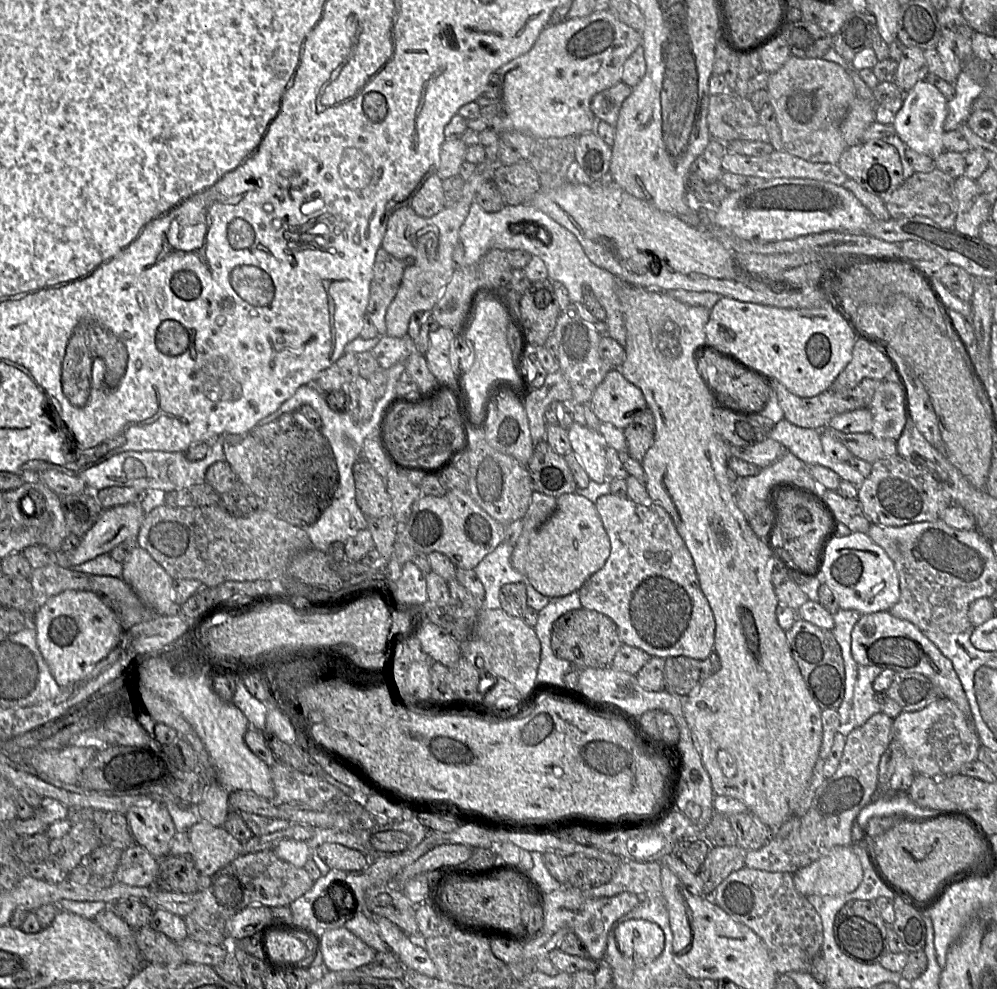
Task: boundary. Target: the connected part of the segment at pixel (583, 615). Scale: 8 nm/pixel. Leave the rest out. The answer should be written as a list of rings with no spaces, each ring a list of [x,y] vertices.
[[[580,608],[568,611],[553,623],[551,629],[551,648],[555,656],[578,668],[610,667],[622,644],[613,620],[595,610]]]

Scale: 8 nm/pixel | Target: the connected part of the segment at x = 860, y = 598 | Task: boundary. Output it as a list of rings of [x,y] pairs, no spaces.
[[[853,532],[833,539],[826,551],[821,579],[834,592],[841,609],[857,610],[862,615],[888,611],[900,598],[893,561],[867,533]]]

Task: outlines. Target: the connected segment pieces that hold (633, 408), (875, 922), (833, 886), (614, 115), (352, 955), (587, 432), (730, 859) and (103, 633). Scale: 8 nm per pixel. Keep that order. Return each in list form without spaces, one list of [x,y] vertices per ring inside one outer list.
[[[618,368],[606,374],[590,402],[601,423],[610,423],[622,430],[648,409],[642,391],[629,382]]]
[[[851,900],[844,904],[835,916],[833,934],[839,948],[863,964],[877,964],[889,952],[887,943],[888,926],[873,901]]]
[[[835,846],[810,865],[792,874],[795,889],[804,896],[851,893],[863,879],[854,846]]]
[[[623,82],[605,89],[593,96],[590,107],[597,121],[615,126],[624,100],[631,94],[632,88]]]
[[[341,927],[321,933],[321,953],[324,969],[349,971],[374,962],[377,952]]]
[[[574,422],[568,429],[573,452],[579,458],[583,468],[592,481],[603,483],[606,475],[606,446],[597,432],[587,425]]]
[[[738,845],[711,846],[698,873],[703,882],[703,895],[713,895],[725,878],[745,867],[746,852]]]
[[[67,590],[49,598],[30,622],[36,629],[43,659],[60,688],[71,686],[89,674],[117,646],[123,635],[114,611],[89,590]]]

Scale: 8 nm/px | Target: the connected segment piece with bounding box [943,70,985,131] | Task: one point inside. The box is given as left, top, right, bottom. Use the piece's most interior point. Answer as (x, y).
(967, 89)

